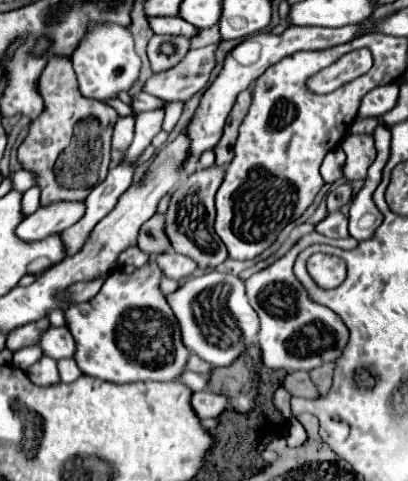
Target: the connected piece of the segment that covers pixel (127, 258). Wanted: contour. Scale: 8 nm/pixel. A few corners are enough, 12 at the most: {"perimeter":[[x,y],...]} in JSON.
{"perimeter":[[136,246],[124,250],[118,264],[142,266],[148,256]]}

